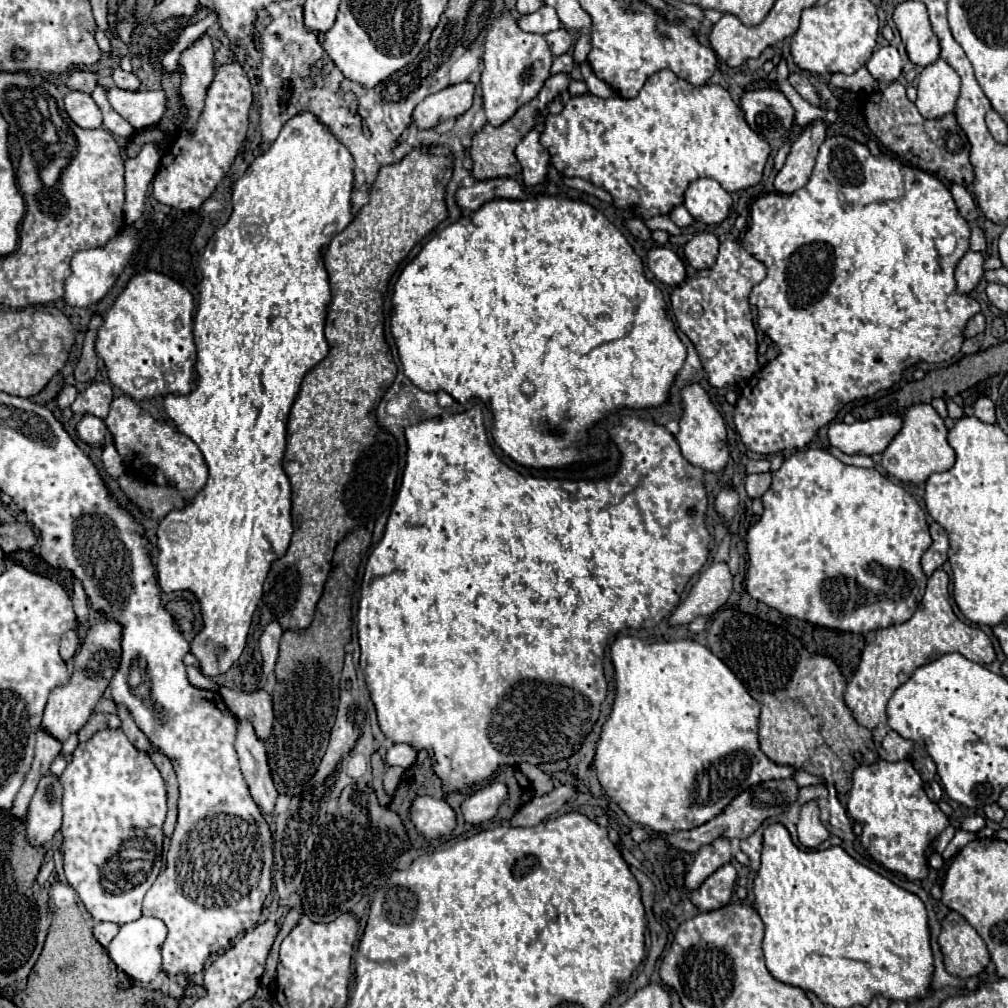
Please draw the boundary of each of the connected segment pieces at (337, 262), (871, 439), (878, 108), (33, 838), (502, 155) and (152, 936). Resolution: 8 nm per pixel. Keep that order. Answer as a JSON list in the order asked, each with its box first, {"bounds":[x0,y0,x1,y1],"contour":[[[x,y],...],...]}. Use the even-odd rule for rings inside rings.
[{"bounds":[260,149,452,631],"contour":[[[414,149],[410,155],[406,155],[406,159],[402,159],[402,163],[394,163],[394,167],[382,167],[370,189],[370,201],[356,213],[352,223],[332,239],[328,251],[324,253],[324,267],[332,287],[332,303],[328,307],[324,327],[330,353],[324,361],[306,373],[300,393],[288,415],[288,445],[282,467],[292,487],[292,517],[300,527],[296,535],[292,535],[292,543],[286,555],[274,561],[274,567],[266,577],[264,601],[260,607],[262,627],[266,627],[270,621],[276,621],[284,631],[308,629],[316,603],[322,597],[326,577],[332,569],[332,555],[338,541],[360,525],[374,527],[374,523],[378,523],[382,515],[388,515],[392,509],[406,459],[406,441],[404,437],[392,437],[384,433],[376,425],[376,407],[396,377],[396,365],[384,339],[382,291],[386,289],[388,279],[392,277],[398,263],[408,257],[412,247],[446,219],[448,213],[444,195],[450,177],[452,157],[436,157],[428,149]]]},{"bounds":[828,415,902,455],"contour":[[[882,415],[870,421],[854,421],[852,425],[848,423],[832,423],[828,427],[828,439],[830,445],[840,449],[846,455],[876,455],[882,453],[888,443],[894,439],[894,435],[900,431],[902,427],[902,417],[900,415]]]},{"bounds":[864,81,974,187],"contour":[[[894,81],[886,89],[868,97],[864,115],[872,135],[890,153],[896,153],[900,159],[912,163],[922,171],[942,177],[948,183],[958,183],[968,187],[974,181],[974,171],[968,161],[970,143],[952,113],[940,119],[924,119],[918,113],[916,105],[906,97],[906,87]]]},{"bounds":[26,775,62,847],"contour":[[[44,775],[38,783],[38,789],[30,801],[26,837],[34,847],[52,841],[54,833],[62,825],[62,787],[56,775]]]},{"bounds":[468,75,570,181],"contour":[[[570,75],[548,77],[548,81],[540,89],[540,93],[530,103],[522,105],[512,115],[510,121],[502,123],[500,127],[492,127],[490,123],[486,123],[480,131],[476,131],[472,135],[472,145],[468,147],[468,157],[472,159],[472,177],[478,181],[496,179],[496,177],[516,177],[520,173],[520,163],[514,159],[514,147],[522,141],[522,135],[526,135],[526,131],[530,131],[536,125],[538,115],[540,117],[546,115],[546,103],[552,101],[554,97],[558,97],[560,93],[564,93],[568,89],[568,83],[570,83]]]},{"bounds":[108,915,166,983],"contour":[[[142,915],[138,921],[120,927],[120,933],[108,945],[108,955],[120,971],[124,971],[136,981],[150,983],[160,973],[160,947],[164,939],[166,939],[166,925],[156,917]]]}]

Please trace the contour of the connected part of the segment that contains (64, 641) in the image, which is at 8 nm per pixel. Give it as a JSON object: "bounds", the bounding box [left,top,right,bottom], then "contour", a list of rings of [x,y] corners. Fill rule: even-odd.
{"bounds":[60,631,78,661],"contour":[[[66,631],[60,639],[60,655],[64,661],[72,659],[74,653],[76,653],[76,647],[78,647],[78,635],[76,631]]]}

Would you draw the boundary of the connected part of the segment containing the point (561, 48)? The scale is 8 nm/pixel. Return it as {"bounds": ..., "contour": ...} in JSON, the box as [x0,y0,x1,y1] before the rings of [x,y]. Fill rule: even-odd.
{"bounds":[544,29,572,55],"contour":[[[556,29],[548,35],[544,35],[548,45],[550,45],[550,51],[552,55],[562,55],[562,53],[568,53],[572,49],[572,37],[568,35],[566,29]]]}

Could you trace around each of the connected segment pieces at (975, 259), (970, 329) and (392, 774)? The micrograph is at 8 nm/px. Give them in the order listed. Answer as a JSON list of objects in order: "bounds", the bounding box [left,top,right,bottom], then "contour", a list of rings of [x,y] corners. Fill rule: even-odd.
[{"bounds":[956,251,984,295],"contour":[[[968,251],[956,267],[956,293],[958,295],[970,295],[978,287],[982,273],[984,273],[982,257]]]},{"bounds":[964,313,984,339],"contour":[[[978,313],[978,315],[974,315],[974,317],[968,321],[968,325],[966,325],[966,329],[964,329],[964,339],[972,339],[972,337],[980,335],[982,331],[984,331],[984,315]]]},{"bounds":[384,767,404,797],"contour":[[[388,767],[386,775],[384,775],[384,791],[386,791],[390,797],[392,797],[394,791],[398,789],[398,783],[400,783],[402,775],[404,775],[404,769],[402,769],[402,767]]]}]

